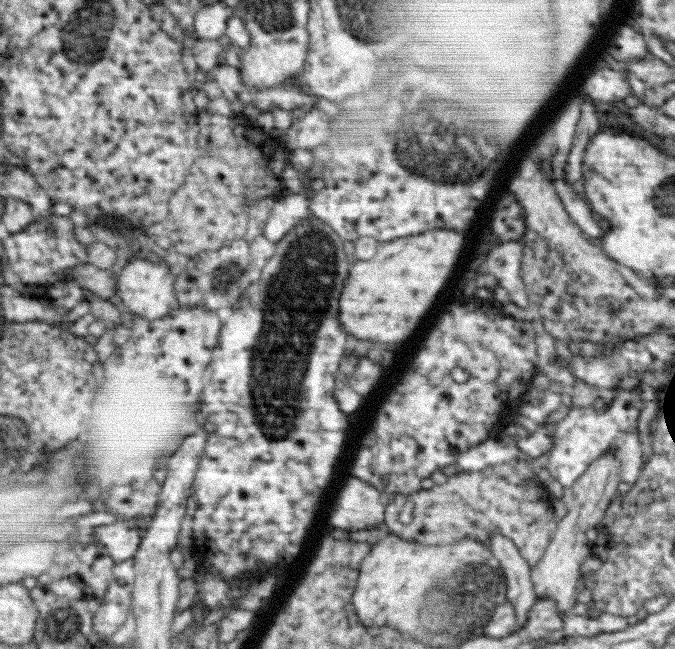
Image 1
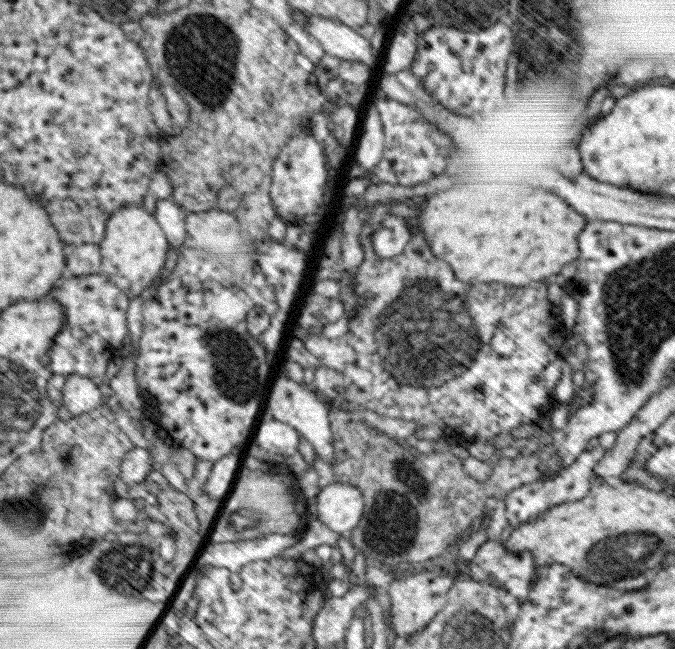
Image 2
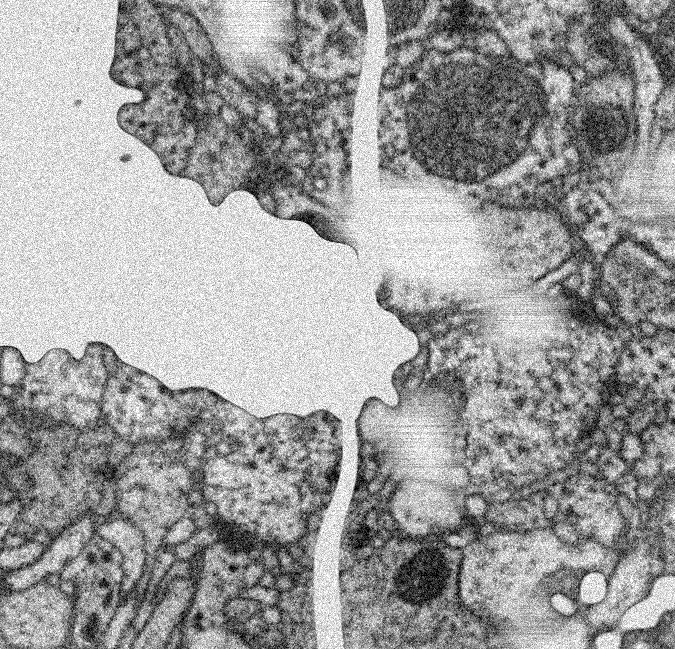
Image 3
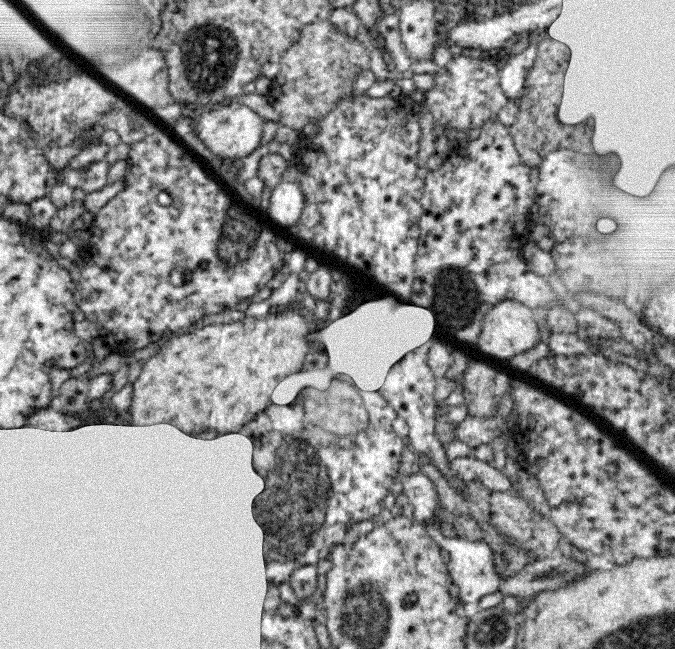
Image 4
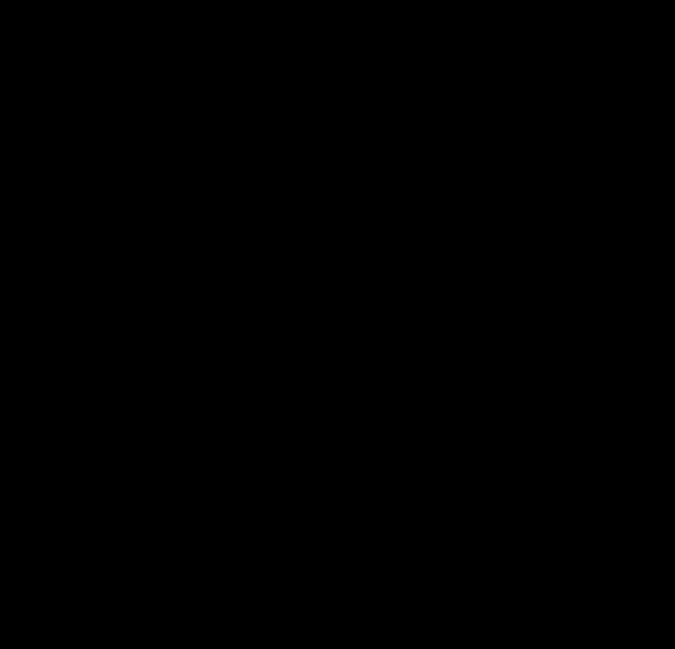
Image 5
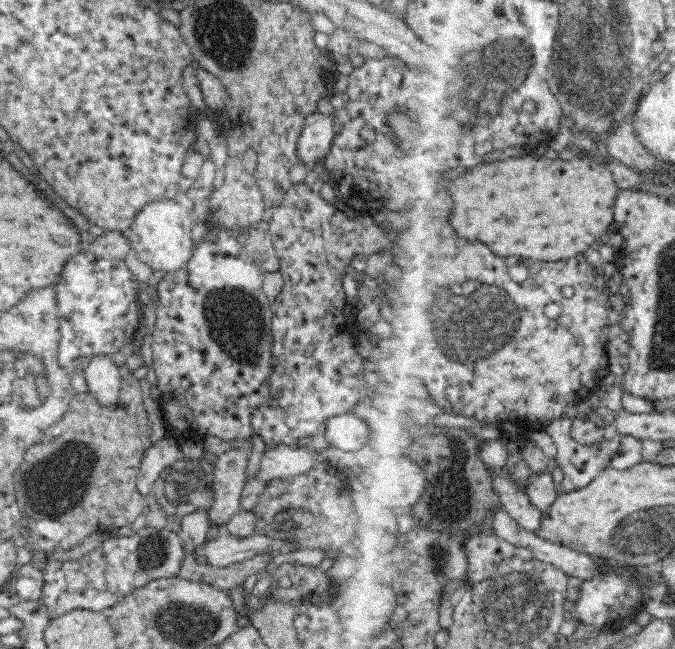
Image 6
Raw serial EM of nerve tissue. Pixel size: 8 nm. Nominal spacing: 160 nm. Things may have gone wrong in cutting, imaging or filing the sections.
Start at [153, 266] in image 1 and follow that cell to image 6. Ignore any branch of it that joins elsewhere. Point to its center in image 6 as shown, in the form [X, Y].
[161, 233]

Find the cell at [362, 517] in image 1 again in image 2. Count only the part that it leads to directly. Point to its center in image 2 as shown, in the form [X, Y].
[340, 507]

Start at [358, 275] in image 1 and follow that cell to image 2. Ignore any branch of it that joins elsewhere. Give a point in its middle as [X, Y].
[510, 234]

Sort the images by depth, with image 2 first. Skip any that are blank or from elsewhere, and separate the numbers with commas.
2, 6, 4, 3, 1

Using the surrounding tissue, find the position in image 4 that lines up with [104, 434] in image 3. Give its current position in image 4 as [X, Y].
[525, 139]

